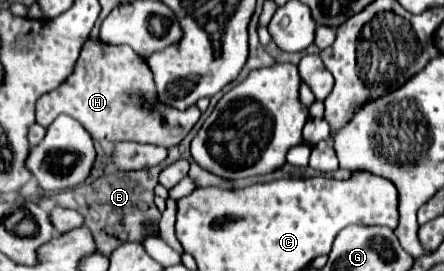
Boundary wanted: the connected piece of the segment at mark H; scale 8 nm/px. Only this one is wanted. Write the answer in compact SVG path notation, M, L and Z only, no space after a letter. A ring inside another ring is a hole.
M87 38L73 74L59 88L43 94L37 100L37 124L43 128L47 128L59 114L69 114L79 120L99 144L131 140L171 148L187 136L187 132L199 120L201 110L197 106L175 110L173 106L161 102L151 68L147 66L145 58L141 58L129 46Z

